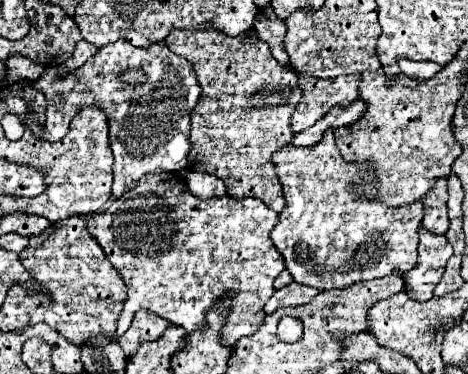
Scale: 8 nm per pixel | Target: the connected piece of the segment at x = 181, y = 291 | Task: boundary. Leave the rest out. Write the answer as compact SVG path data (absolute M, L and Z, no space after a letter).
M145 174L141 182L121 200L113 200L105 212L89 216L87 228L93 238L103 246L109 262L121 272L127 286L127 298L117 320L116 335L122 336L129 328L135 312L147 310L187 332L205 324L205 312L227 290L237 292L227 324L221 332L223 342L231 346L243 336L257 332L265 312L265 302L273 296L273 280L285 270L279 250L271 242L271 230L279 222L279 214L269 210L259 198L197 198L189 194L185 180L179 174Z

